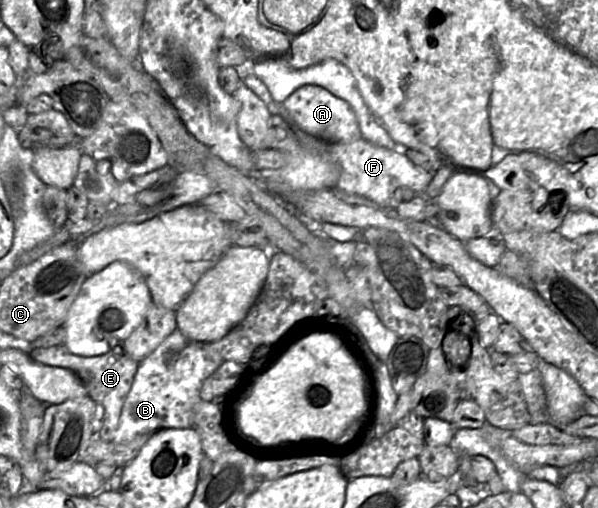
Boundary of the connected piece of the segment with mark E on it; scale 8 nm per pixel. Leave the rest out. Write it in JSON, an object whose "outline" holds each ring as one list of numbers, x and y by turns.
{"outline":[[64,345,49,348,35,348,30,356,36,362,52,367,72,371,83,383,87,396,96,404,104,407,104,423,99,438,104,442,112,442,119,425,120,415,125,399,132,387,139,363,134,361,122,346,115,346,101,356,83,357,72,354]]}

